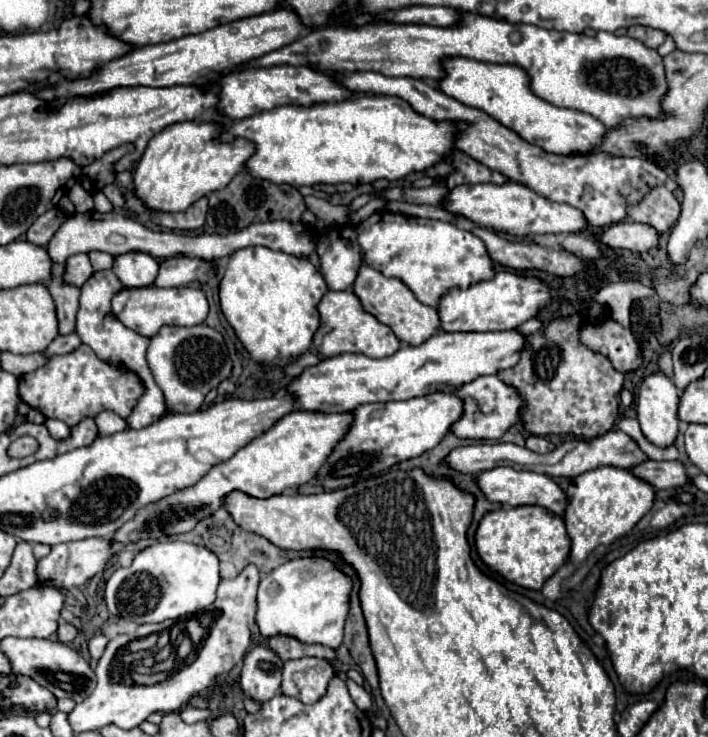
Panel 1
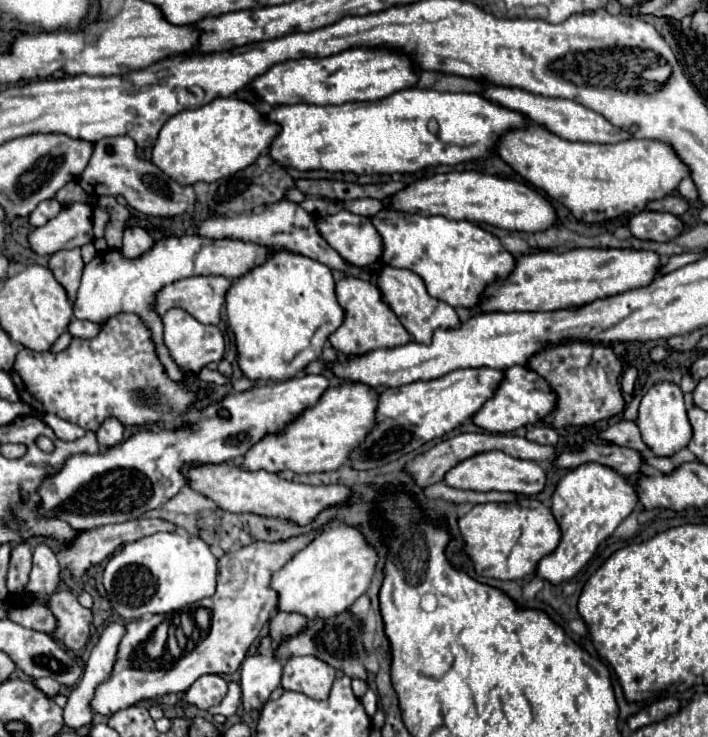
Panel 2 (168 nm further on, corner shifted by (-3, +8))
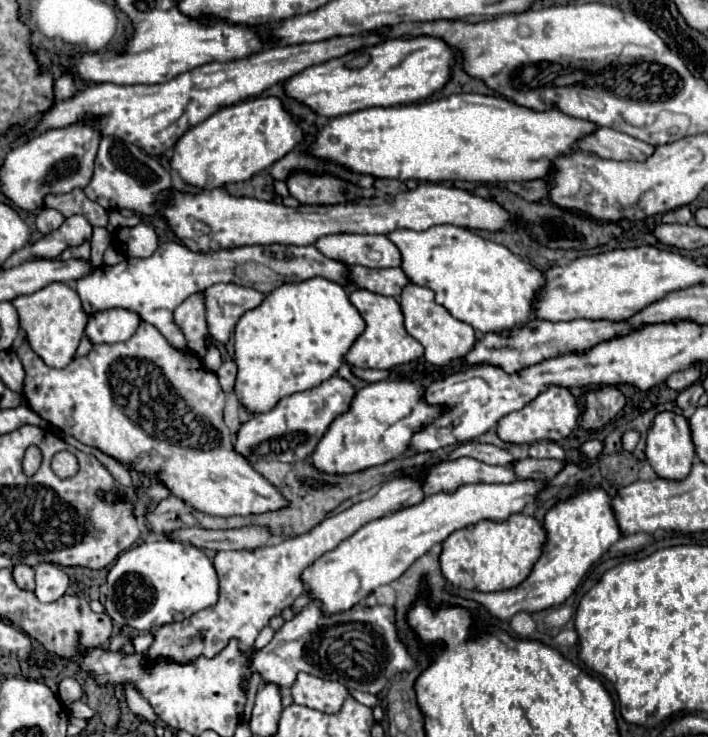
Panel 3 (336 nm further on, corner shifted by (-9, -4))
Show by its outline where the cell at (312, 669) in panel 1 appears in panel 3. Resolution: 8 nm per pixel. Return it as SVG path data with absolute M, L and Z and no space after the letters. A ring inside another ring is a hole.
M306 672L298 674L290 692L296 704L302 704L302 706L326 712L326 714L336 714L342 708L344 700L350 696L344 684L322 680Z

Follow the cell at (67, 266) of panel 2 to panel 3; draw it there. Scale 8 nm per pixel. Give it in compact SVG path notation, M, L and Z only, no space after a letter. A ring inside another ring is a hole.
M84 240L80 246L66 248L66 252L62 252L60 258L62 260L68 260L68 258L90 258L90 242Z

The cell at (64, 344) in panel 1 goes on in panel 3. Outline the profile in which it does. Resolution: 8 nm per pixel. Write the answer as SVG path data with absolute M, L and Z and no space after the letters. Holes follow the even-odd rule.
M112 308L112 310L102 310L90 316L88 326L86 326L86 336L94 344L104 344L104 342L122 342L128 340L140 320L136 312L124 310L124 308Z

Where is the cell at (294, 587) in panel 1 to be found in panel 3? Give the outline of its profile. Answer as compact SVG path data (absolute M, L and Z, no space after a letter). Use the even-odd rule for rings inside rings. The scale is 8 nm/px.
M514 480L510 484L466 484L454 492L426 496L420 504L362 526L338 548L326 552L316 564L304 570L302 582L310 594L322 602L324 614L350 610L378 586L400 578L414 560L426 554L434 544L440 544L452 532L480 520L506 522L512 514L522 512L528 504L534 504L546 488L548 484L542 480Z

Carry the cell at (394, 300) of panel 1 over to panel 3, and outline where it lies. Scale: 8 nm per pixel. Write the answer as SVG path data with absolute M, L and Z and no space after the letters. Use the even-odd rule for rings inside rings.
M408 284L402 290L400 306L402 306L402 312L404 312L404 320L406 320L406 330L408 330L410 336L414 336L424 346L424 350L426 350L424 358L426 358L428 364L450 366L452 362L462 360L472 350L472 346L476 344L474 328L468 326L466 322L456 320L444 306L436 304L434 290L430 290L430 288Z

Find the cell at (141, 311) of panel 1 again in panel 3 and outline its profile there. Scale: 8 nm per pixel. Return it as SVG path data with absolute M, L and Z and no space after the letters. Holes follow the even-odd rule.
M238 284L210 286L206 290L206 318L208 318L210 336L216 342L226 344L240 316L262 304L264 296L266 294L254 288L246 288Z

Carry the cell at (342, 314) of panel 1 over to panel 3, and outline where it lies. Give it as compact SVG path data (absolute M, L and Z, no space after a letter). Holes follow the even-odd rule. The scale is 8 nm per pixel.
M358 288L350 294L350 302L358 308L360 316L366 320L366 330L358 336L358 340L346 354L348 364L358 366L358 368L386 368L386 370L390 370L390 368L414 362L424 354L424 346L406 332L402 308L396 298Z

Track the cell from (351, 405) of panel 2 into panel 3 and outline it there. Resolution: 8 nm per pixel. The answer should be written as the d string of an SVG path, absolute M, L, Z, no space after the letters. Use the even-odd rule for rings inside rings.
M384 380L358 390L350 410L338 416L318 442L312 454L314 466L328 474L352 474L402 456L410 436L438 416L438 408L422 404L422 388L420 380Z

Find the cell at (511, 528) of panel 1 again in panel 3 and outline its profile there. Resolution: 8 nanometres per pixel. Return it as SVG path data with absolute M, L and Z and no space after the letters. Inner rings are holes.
M512 514L506 522L496 524L482 520L452 532L442 542L440 570L442 576L456 588L478 592L500 592L516 588L528 578L534 562L540 558L546 532L542 524L528 514Z

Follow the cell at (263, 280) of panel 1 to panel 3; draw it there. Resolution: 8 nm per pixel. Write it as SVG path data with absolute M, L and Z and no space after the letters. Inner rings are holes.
M326 278L284 284L236 324L234 350L238 364L236 398L252 414L268 412L278 400L310 390L338 372L346 352L364 332L366 322L348 300L346 290Z

